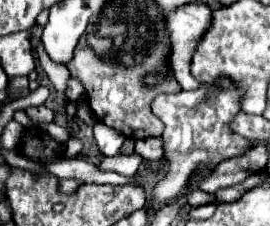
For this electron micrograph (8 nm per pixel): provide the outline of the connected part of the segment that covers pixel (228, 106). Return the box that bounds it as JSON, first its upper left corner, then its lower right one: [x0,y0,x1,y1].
[148,81,248,207]

